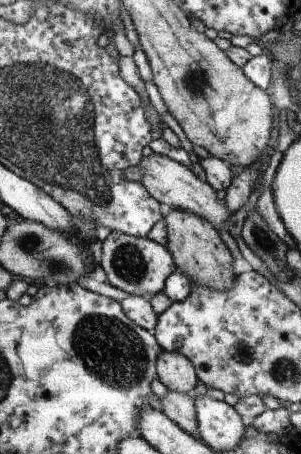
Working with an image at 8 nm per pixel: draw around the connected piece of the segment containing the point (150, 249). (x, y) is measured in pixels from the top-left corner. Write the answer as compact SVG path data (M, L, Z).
M112 232L102 242L102 259L99 265L107 274L109 283L129 295L157 295L163 291L165 280L176 271L175 258L167 246L158 244L148 237L135 237Z

